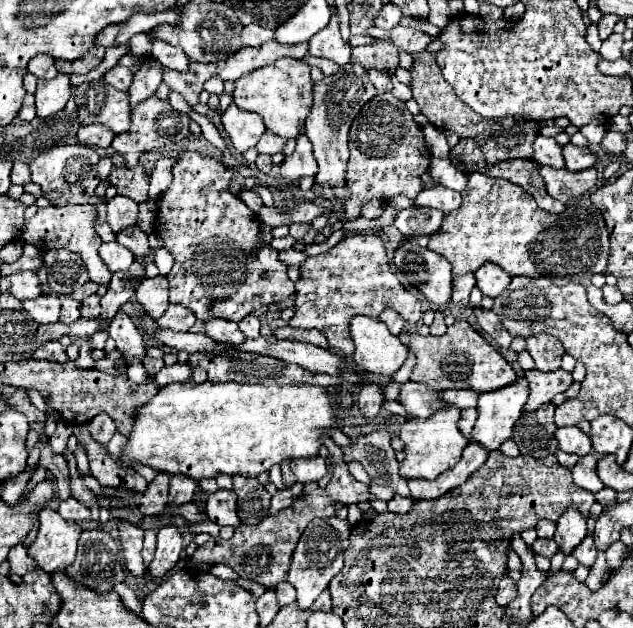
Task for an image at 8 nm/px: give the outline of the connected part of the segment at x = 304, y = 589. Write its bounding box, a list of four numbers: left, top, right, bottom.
[288,517,352,609]

